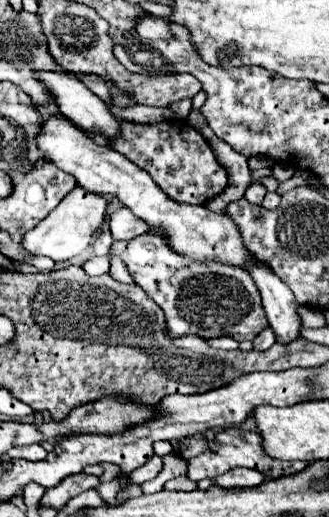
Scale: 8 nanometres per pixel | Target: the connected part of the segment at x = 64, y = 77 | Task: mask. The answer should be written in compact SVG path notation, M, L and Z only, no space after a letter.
M37 71L35 79L51 93L51 99L57 105L59 113L63 117L67 117L71 123L75 123L87 131L93 131L93 133L103 133L109 139L111 139L111 135L117 135L119 123L117 123L117 119L113 119L113 115L109 115L109 107L95 93L91 93L77 77L67 75L67 73L57 73L57 71Z

